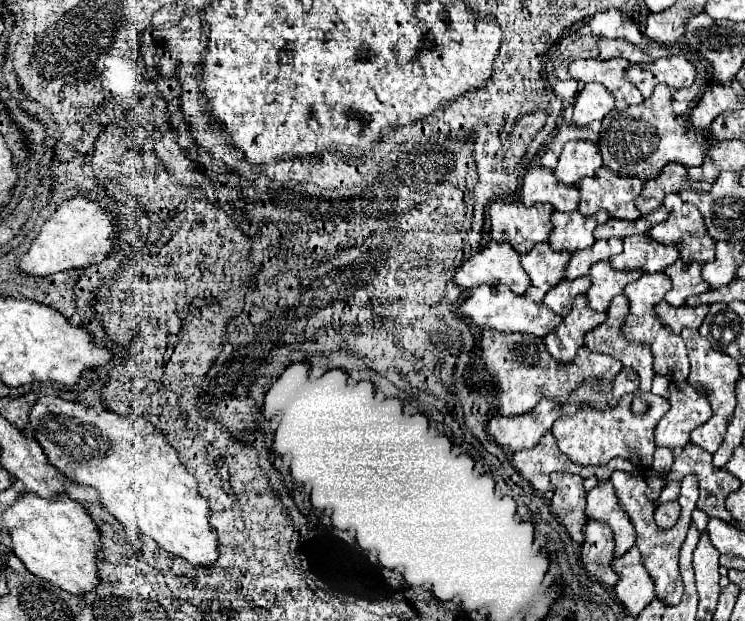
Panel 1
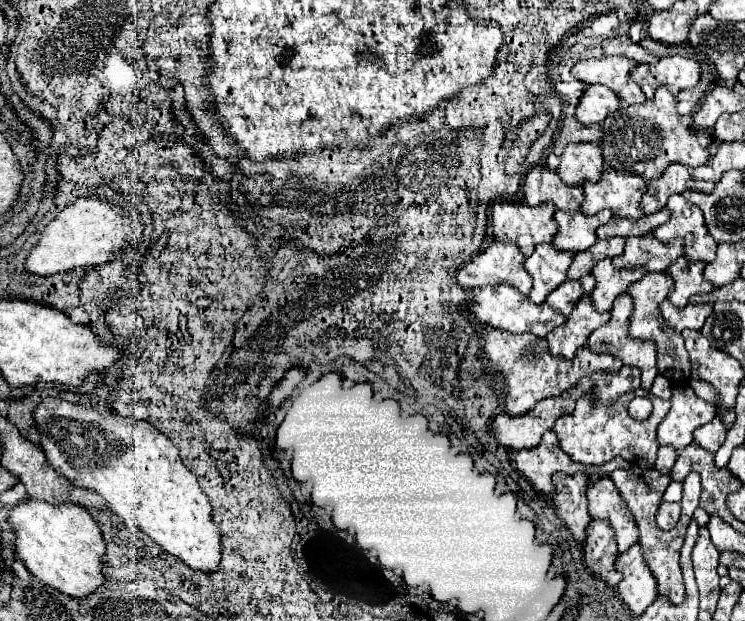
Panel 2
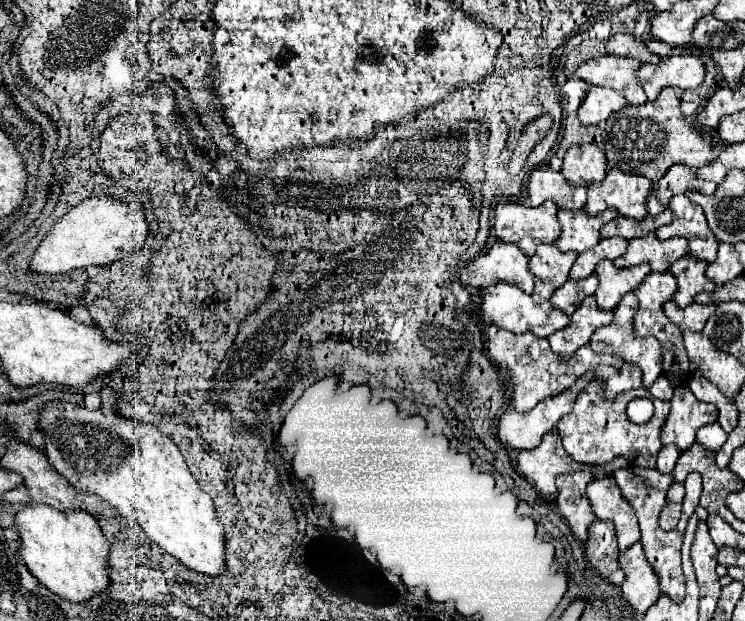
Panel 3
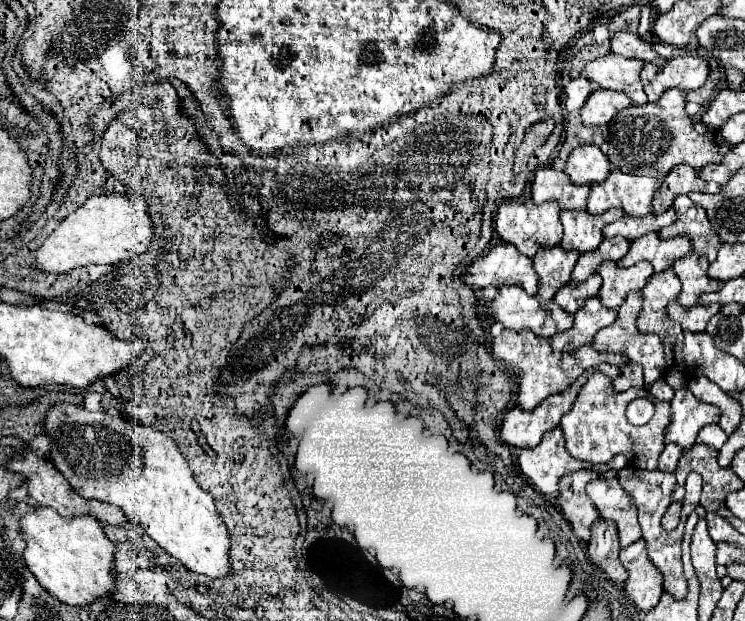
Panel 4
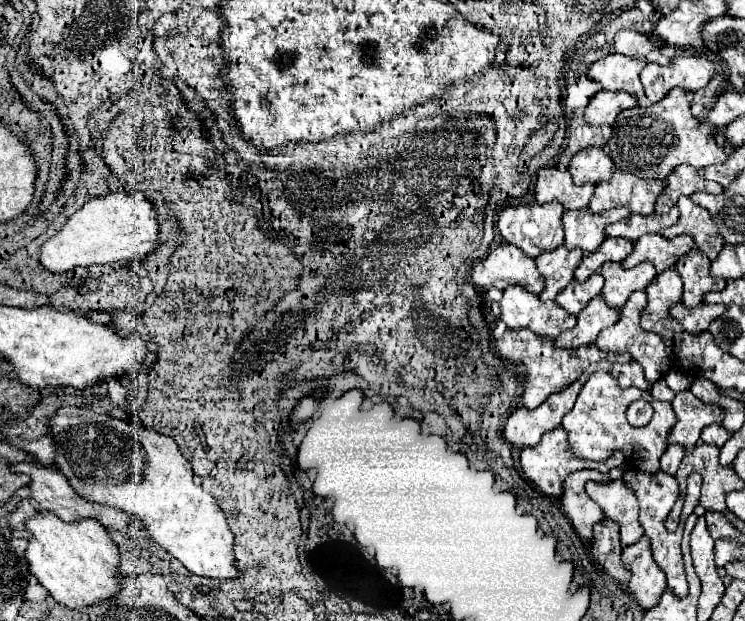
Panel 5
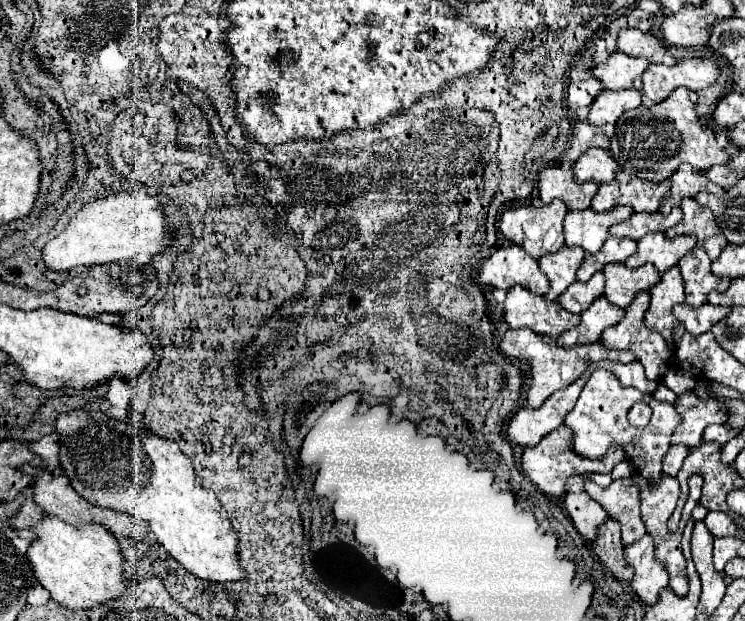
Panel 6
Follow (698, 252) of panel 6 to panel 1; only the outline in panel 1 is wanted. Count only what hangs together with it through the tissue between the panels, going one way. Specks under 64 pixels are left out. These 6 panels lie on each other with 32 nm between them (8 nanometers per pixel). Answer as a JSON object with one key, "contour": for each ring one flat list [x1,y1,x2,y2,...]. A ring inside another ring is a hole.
{"contour":[[676,260,672,266,664,270,664,274,672,280,672,290,664,296,664,300,670,306,684,306,684,300,690,296,698,296,708,290,708,284,704,284,704,278,700,274,700,264,684,264]]}

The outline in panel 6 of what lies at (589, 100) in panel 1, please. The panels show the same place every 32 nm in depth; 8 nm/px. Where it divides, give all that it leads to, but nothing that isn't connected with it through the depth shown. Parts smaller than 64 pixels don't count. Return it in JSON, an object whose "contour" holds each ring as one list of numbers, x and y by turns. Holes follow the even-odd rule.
{"contour":[[602,90,594,102,590,104,588,112,588,122,594,126,604,126,604,124,616,124,618,116,626,110,638,108,642,104,640,92,632,90]]}

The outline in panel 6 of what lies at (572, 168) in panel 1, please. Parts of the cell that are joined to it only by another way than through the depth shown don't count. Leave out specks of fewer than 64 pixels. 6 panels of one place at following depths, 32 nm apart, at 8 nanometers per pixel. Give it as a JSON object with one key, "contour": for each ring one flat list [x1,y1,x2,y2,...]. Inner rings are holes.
{"contour":[[590,148,574,162,572,172,574,172,578,184,612,182,612,176,616,172,616,162,612,160,612,156,606,150]]}

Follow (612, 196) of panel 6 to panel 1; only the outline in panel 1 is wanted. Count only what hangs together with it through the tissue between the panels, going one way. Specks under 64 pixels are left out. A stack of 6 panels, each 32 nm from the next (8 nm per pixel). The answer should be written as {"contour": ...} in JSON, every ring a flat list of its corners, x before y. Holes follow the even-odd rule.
{"contour":[[602,166,596,176,580,180,578,212,592,216,598,210,606,210,612,218,632,222,640,218,640,212,634,208,634,200,640,194,642,184,644,182,640,178,618,176,616,172]]}

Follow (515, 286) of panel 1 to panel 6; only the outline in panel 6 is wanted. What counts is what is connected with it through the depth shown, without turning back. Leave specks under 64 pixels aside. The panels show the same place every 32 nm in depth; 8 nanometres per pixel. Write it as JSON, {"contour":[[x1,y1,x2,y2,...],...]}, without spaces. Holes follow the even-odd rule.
{"contour":[[500,246,484,260,476,270,476,282,484,288,508,290,516,284,528,288,530,292,544,294,548,290,548,280,540,272,534,258,528,258,520,246]]}

